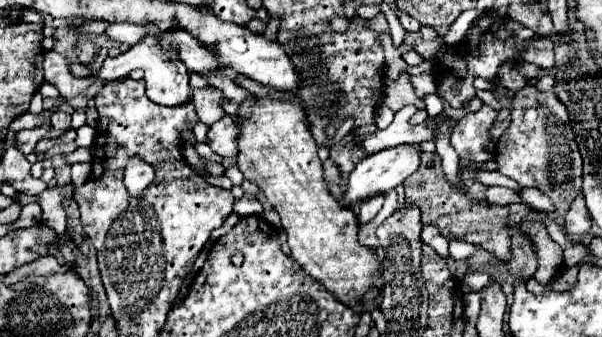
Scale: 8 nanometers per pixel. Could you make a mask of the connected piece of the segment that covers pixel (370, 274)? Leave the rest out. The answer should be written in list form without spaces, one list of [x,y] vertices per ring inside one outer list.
[[[251,97],[243,101],[235,119],[241,121],[239,137],[237,137],[237,165],[241,173],[253,181],[267,201],[277,209],[281,215],[283,229],[287,233],[287,243],[291,247],[293,259],[303,265],[303,271],[323,283],[343,305],[355,307],[361,303],[361,297],[373,289],[373,283],[379,279],[379,263],[377,255],[369,249],[359,245],[357,231],[359,223],[349,207],[343,207],[327,189],[323,179],[323,167],[317,157],[317,145],[311,137],[311,131],[305,123],[305,113],[299,105],[291,103],[289,99],[273,99],[273,97]]]

